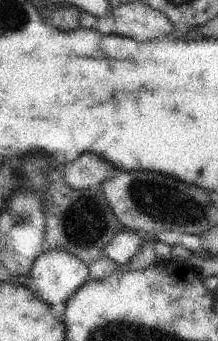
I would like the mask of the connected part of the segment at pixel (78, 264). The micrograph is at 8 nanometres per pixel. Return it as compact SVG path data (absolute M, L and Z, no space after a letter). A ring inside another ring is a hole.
M45 250L28 270L38 296L49 303L64 302L90 278L88 264L78 256L63 250Z

